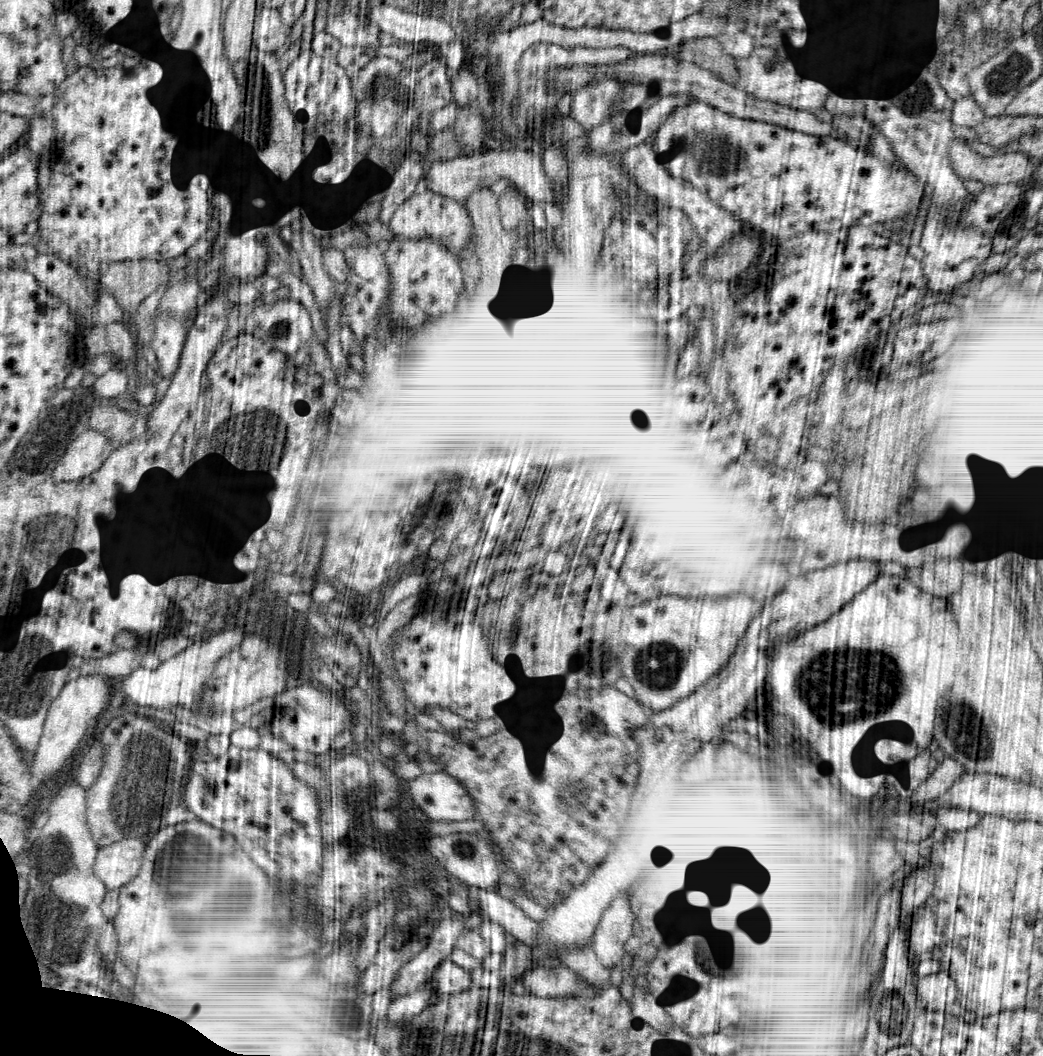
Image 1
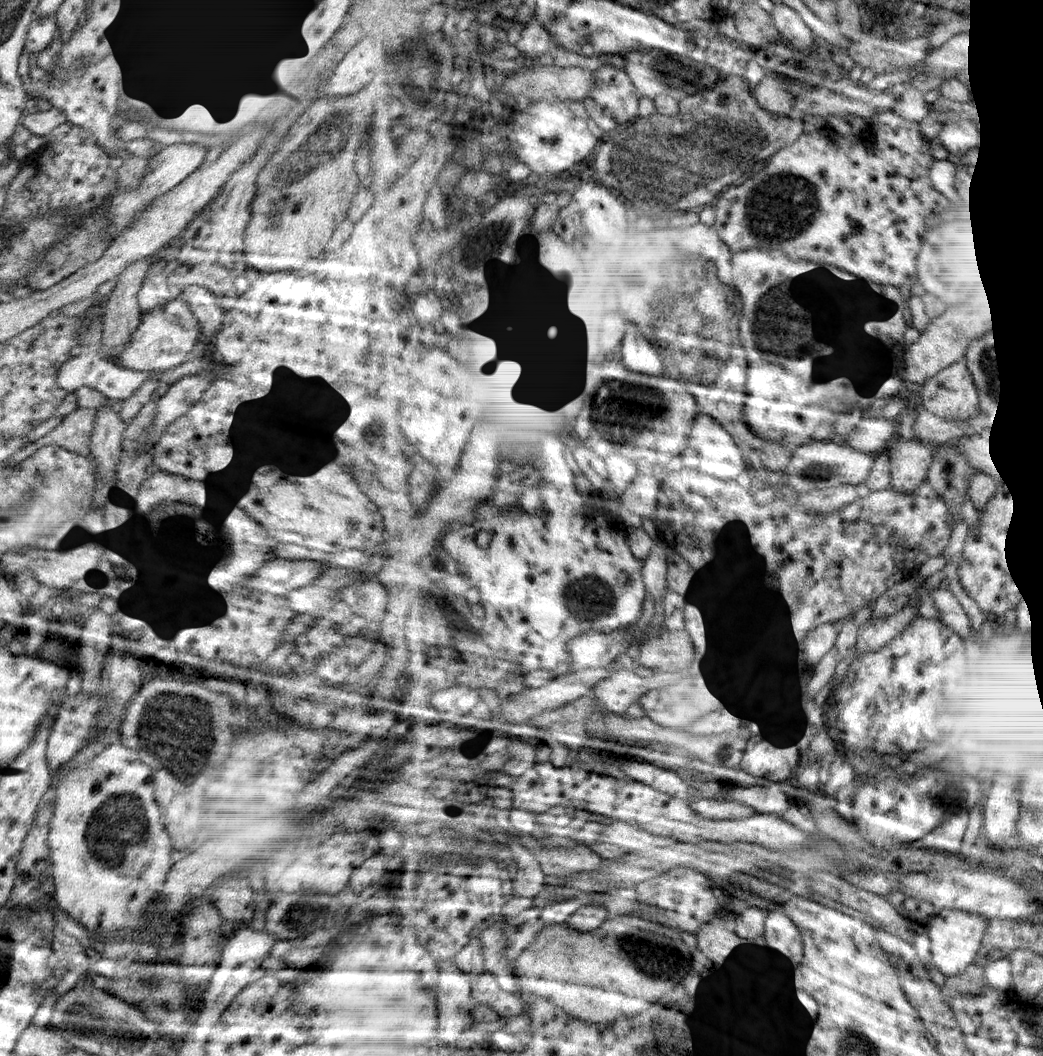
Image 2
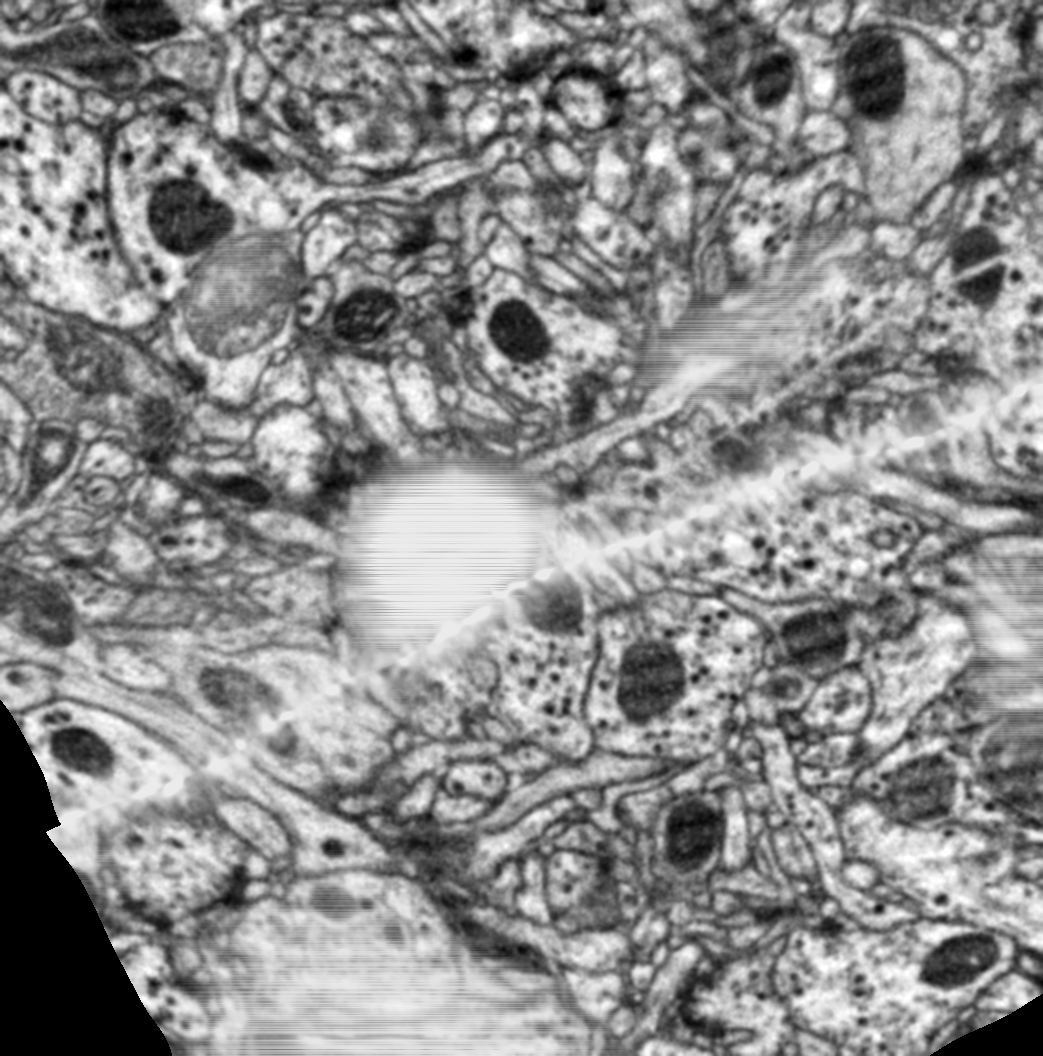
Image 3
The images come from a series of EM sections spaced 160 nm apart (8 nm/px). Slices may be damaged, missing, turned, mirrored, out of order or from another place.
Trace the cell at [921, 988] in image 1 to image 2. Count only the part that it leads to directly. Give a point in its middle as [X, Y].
[955, 937]

